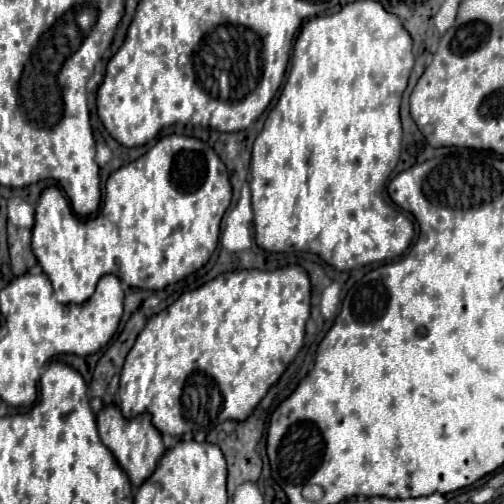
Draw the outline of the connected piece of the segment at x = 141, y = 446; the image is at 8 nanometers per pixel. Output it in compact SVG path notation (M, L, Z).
M104 404L104 408L98 412L98 432L100 432L100 440L104 442L104 446L112 450L118 464L128 474L134 486L140 486L140 480L152 474L152 468L156 468L156 460L164 454L162 436L154 428L150 414L138 414L136 418L124 418L116 404Z

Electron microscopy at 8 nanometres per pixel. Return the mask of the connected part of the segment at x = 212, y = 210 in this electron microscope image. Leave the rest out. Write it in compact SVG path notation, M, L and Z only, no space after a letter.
M170 134L160 138L138 160L108 176L104 206L92 218L76 216L70 204L66 204L66 196L56 186L44 188L34 214L36 222L32 228L32 250L54 286L56 300L62 304L86 302L104 274L114 274L134 288L160 290L180 278L186 278L208 262L218 246L220 220L230 206L230 198L232 186L228 170L218 154L198 138Z

